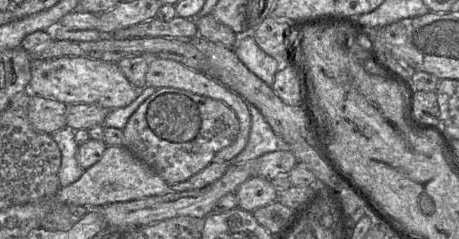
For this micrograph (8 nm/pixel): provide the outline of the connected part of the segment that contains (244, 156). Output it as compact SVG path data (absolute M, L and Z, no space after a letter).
M248 105L251 116L249 139L244 149L229 162L229 165L244 163L266 153L288 149L274 133L257 107Z

